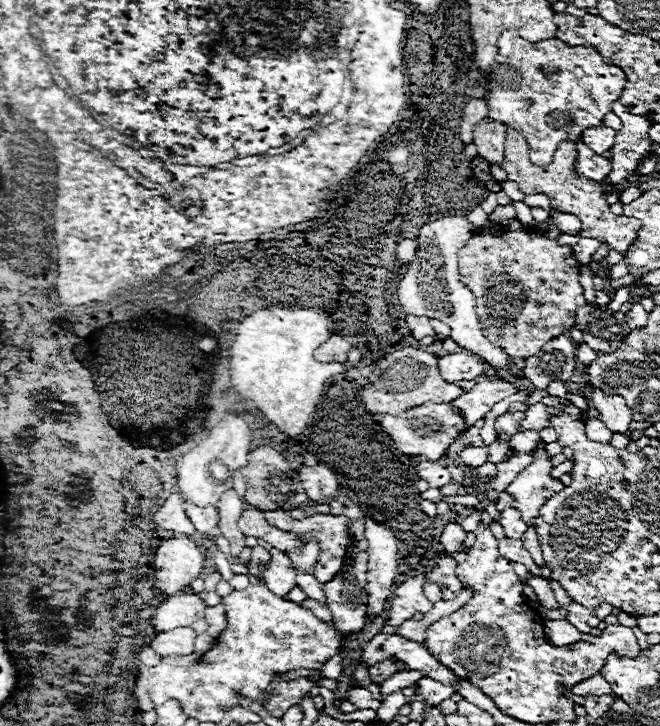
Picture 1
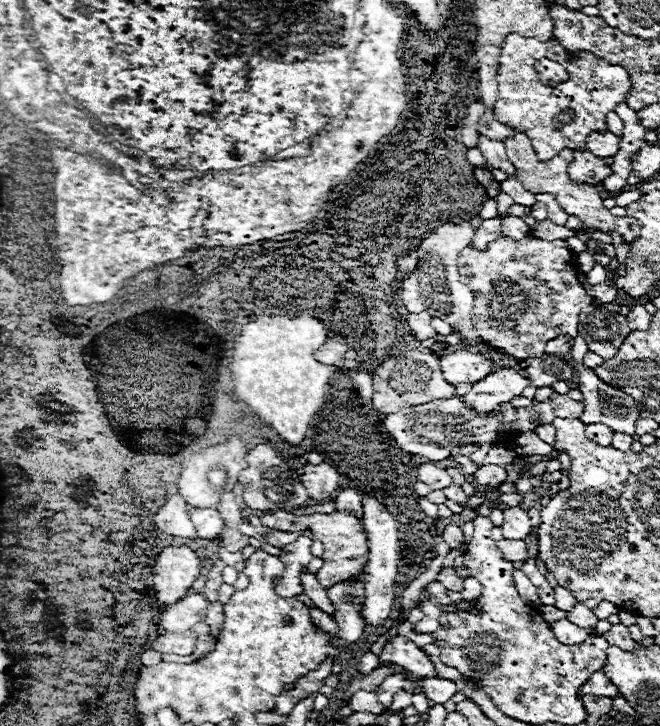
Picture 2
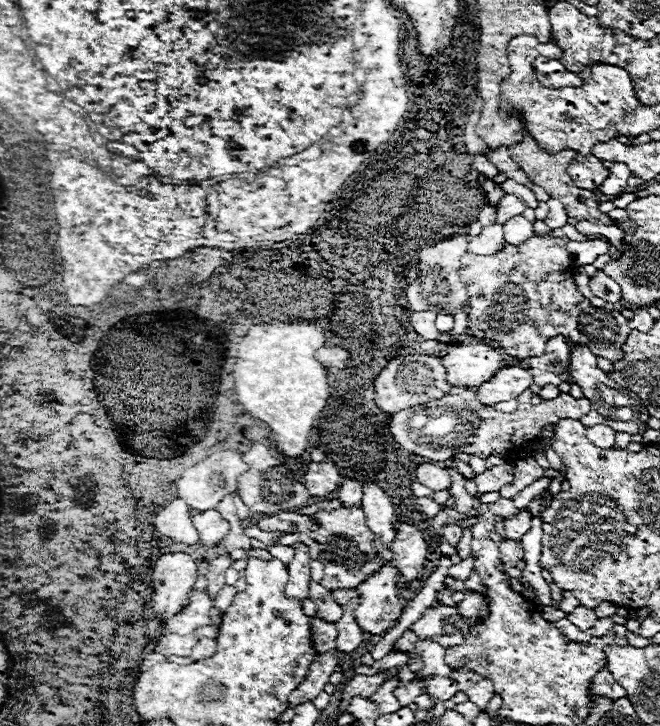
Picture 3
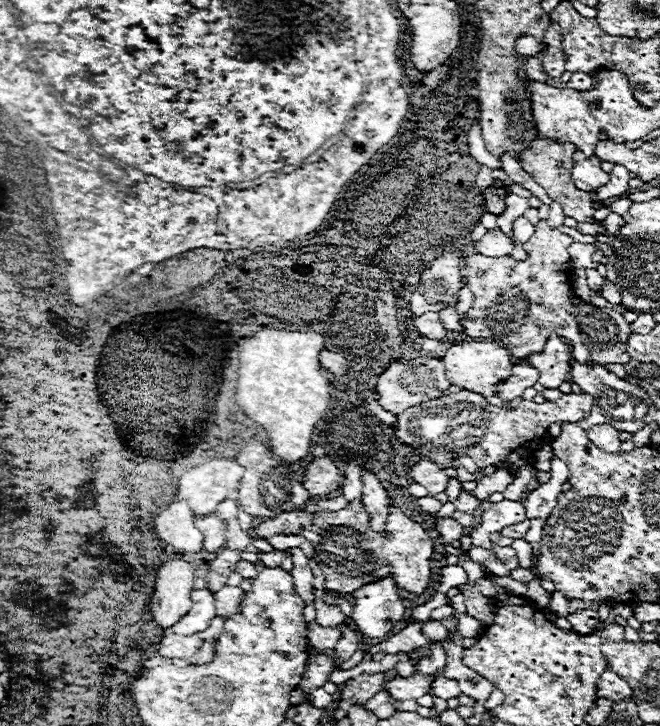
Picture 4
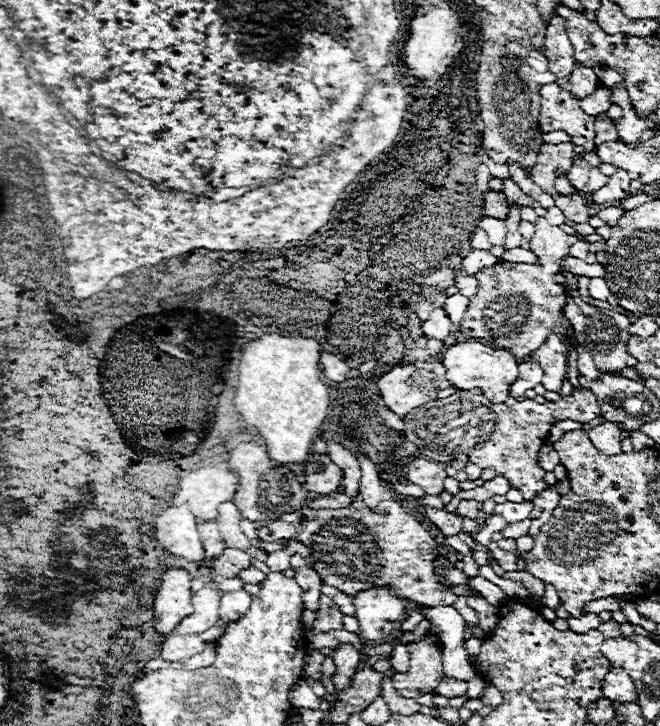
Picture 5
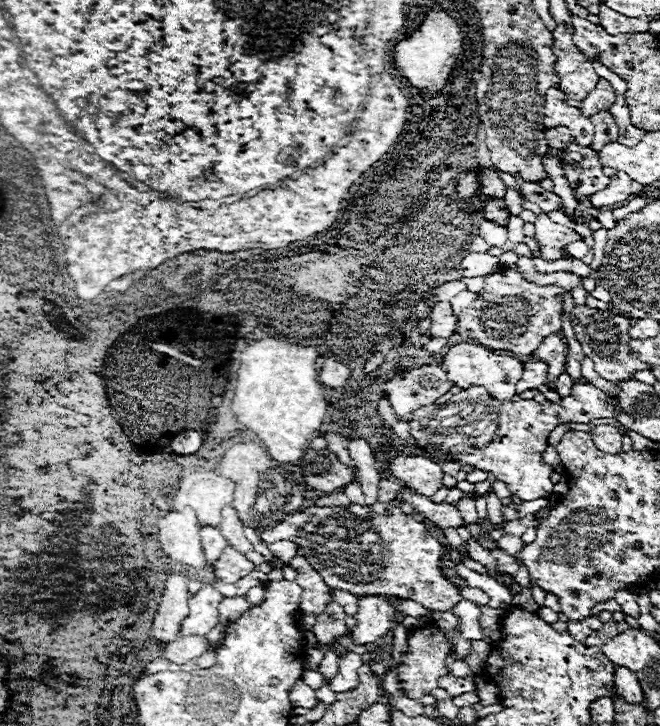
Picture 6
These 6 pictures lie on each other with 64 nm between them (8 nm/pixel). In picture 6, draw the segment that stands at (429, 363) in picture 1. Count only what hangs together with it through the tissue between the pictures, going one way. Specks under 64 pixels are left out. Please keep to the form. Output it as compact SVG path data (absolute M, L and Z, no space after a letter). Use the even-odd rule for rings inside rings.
M420 366L410 372L400 372L380 386L390 400L392 410L400 418L422 406L434 404L454 388L442 366Z

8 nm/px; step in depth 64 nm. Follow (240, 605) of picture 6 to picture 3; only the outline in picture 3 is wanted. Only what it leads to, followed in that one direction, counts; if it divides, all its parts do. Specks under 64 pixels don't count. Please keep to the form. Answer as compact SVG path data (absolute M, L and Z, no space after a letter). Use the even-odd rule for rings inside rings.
M224 586L224 588L216 594L216 598L214 598L214 606L224 614L224 612L228 610L228 606L232 604L232 600L234 600L236 594L238 594L238 590L236 590L234 586Z

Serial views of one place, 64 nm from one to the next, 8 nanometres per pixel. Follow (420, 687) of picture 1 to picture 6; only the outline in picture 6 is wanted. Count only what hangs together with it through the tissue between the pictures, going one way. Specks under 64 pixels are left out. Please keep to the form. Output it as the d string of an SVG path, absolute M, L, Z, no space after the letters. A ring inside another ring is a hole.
M448 674L448 676L440 678L440 688L444 688L454 698L454 696L460 696L464 692L474 692L476 690L476 684L474 684L474 678L472 676L458 678L454 674Z

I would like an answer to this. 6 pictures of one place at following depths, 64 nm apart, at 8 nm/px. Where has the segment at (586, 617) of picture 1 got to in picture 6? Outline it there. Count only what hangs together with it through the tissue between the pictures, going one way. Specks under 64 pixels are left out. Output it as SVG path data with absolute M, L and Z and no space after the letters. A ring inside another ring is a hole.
M592 616L582 622L568 622L568 632L572 634L572 638L580 638L580 642L584 642L592 632L600 630L602 626L604 626L604 622L598 616Z

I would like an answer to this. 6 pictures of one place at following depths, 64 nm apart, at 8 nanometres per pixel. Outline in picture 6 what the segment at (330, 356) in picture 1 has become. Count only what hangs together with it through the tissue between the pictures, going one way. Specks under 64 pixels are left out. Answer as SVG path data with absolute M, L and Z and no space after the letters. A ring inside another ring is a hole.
M332 358L324 360L324 368L320 370L320 382L326 388L340 388L346 384L348 378L350 378L350 370L344 364L340 364Z

